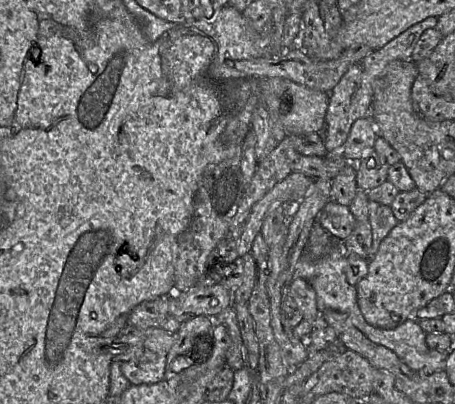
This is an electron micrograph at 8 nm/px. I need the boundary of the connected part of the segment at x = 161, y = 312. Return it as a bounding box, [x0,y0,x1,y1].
[128,297,181,333]

